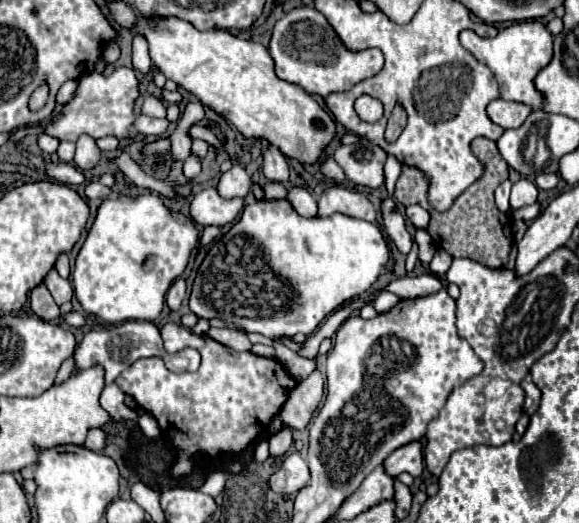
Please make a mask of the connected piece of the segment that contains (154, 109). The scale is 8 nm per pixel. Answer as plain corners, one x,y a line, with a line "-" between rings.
157,97
147,99
147,101
143,103
141,111
143,111
145,115
149,115
149,117
165,117
165,107
163,107
163,103
161,103

